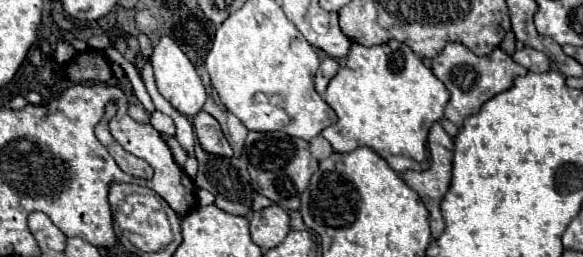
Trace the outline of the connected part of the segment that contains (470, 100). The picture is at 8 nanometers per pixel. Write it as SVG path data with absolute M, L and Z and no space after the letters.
M447 43L445 49L431 61L431 71L433 75L447 87L447 91L451 93L449 97L449 103L445 107L445 117L457 125L459 129L463 127L463 121L465 117L469 115L475 115L481 105L485 101L489 101L491 97L495 97L497 93L503 93L507 91L515 77L519 75L525 75L527 69L517 65L505 51L501 51L499 47L487 55L487 57L479 57L475 53L471 53L467 47L463 47L461 43Z

